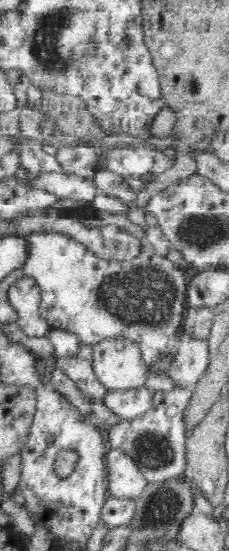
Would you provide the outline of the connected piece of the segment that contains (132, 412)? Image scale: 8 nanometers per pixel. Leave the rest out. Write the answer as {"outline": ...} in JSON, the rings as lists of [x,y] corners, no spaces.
{"outline":[[[144,386],[129,390],[109,390],[103,403],[117,413],[120,418],[131,420],[152,409],[153,392]]]}

